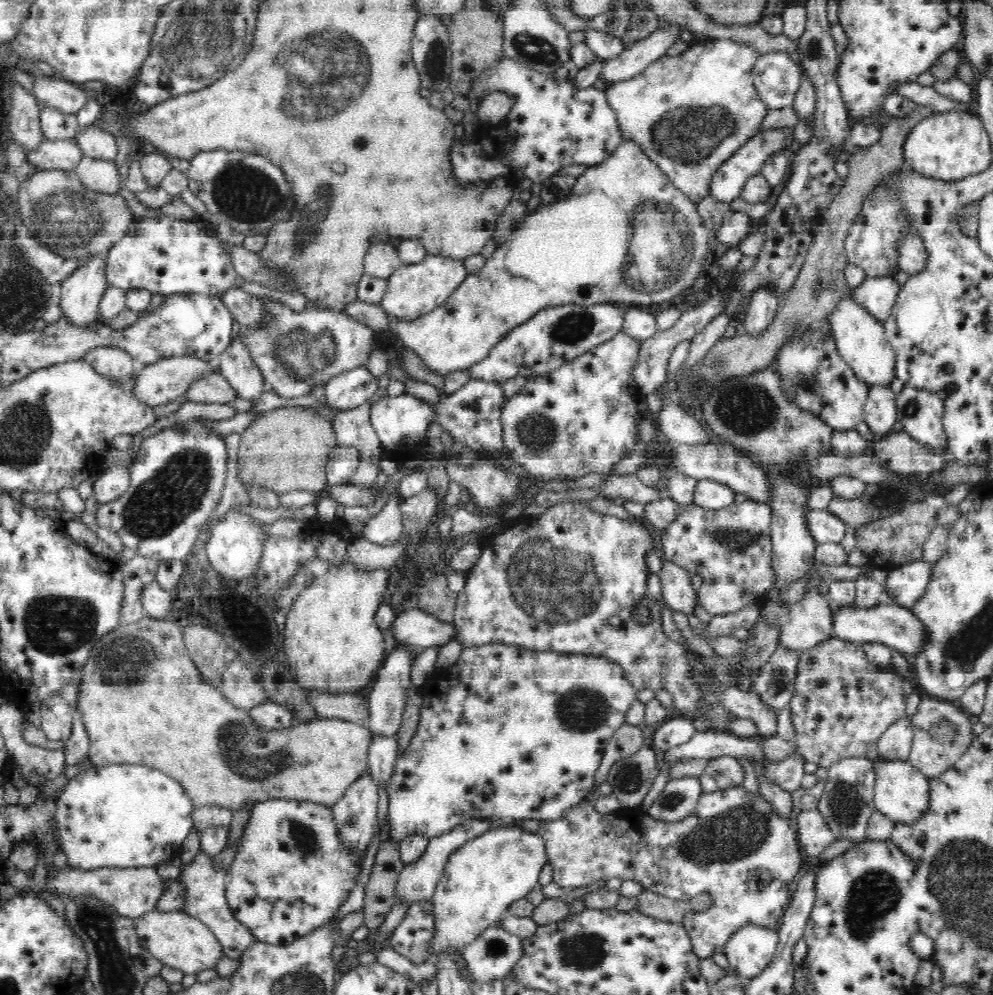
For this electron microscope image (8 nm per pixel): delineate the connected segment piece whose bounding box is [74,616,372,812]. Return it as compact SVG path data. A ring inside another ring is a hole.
M152 617L141 618L138 622L127 625L118 625L110 633L104 636L88 658L82 670L78 672L75 679L76 686L82 686L76 693L76 715L84 721L84 730L89 738L89 758L93 767L104 767L118 764L130 764L138 766L150 766L150 769L160 770L170 778L180 782L188 797L195 807L207 805L222 806L232 809L234 812L240 811L247 805L272 798L284 798L289 801L312 802L314 805L334 806L336 802L342 801L348 790L356 781L361 780L368 774L368 757L370 744L372 744L372 730L366 724L358 722L352 723L338 718L321 718L308 721L307 724L292 724L287 729L276 731L276 729L256 729L252 726L252 721L248 718L247 710L233 708L228 700L225 700L224 693L217 686L205 684L201 680L195 668L192 657L188 654L188 649L184 646L185 627L180 626L171 620L160 620Z

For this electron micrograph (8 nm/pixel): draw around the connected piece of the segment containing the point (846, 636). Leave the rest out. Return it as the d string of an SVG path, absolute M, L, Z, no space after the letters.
M877 604L874 608L855 608L838 605L832 607L834 611L834 635L844 641L856 642L856 644L880 644L890 649L896 649L903 655L918 657L920 652L928 646L930 631L920 622L920 619L912 614L911 609L897 604Z

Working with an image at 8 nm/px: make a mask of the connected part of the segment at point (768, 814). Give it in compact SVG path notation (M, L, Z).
M746 788L730 789L726 793L706 794L704 791L700 794L698 806L694 810L694 814L688 815L682 822L674 822L674 824L667 824L666 822L659 822L648 816L645 807L637 810L621 810L619 813L615 811L612 814L601 814L593 806L589 800L584 799L575 809L572 809L560 821L545 824L540 822L540 828L537 831L540 834L542 841L545 843L547 852L547 863L552 866L553 881L560 885L563 890L572 890L581 886L588 886L602 878L620 878L620 880L635 880L644 886L644 891L652 892L670 899L678 899L681 901L688 901L690 898L699 895L710 895L712 897L712 906L708 910L702 912L693 911L688 912L681 922L690 937L692 948L699 958L708 958L715 952L723 952L728 944L728 940L744 926L756 925L757 928L766 928L768 930L777 930L780 922L783 920L783 915L788 909L791 899L793 884L796 874L800 872L802 866L802 854L800 853L800 846L798 843L797 831L794 823L788 817L782 817L770 804L765 796L759 794L752 794Z

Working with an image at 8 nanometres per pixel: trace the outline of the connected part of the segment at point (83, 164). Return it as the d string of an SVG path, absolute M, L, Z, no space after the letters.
M83 156L74 172L85 188L96 193L119 194L120 188L125 184L114 159L102 160Z

